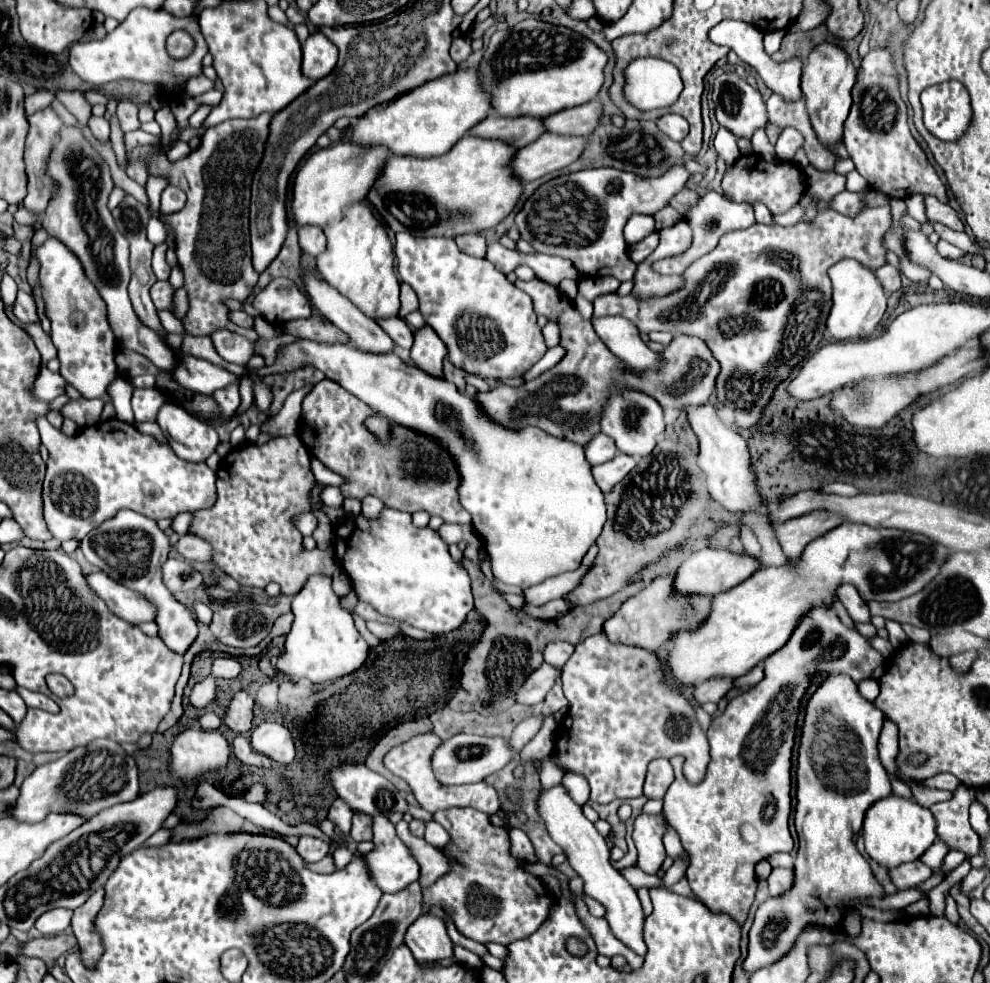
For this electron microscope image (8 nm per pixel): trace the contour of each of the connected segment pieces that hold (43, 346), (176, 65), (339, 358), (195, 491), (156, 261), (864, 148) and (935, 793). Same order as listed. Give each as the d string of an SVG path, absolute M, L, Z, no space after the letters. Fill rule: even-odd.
M4 305L4 308L5 312L7 312L7 316L33 338L41 355L42 366L45 366L49 360L57 357L57 350L53 345L50 336L45 333L40 323L24 324L15 318L13 310L10 307Z
M137 8L103 40L73 44L69 50L69 64L79 78L95 86L103 86L117 80L135 80L135 82L153 82L163 90L169 90L169 86L177 86L189 80L191 76L199 76L201 60L205 54L207 54L207 44L203 40L203 34L199 30L195 16L175 18L173 14L169 14L169 20L167 20L167 12L163 10ZM175 30L185 30L195 40L195 50L181 60L171 58L165 50L167 36Z
M295 340L285 344L277 350L277 360L271 366L275 374L295 372L303 366L313 366L321 370L327 378L341 384L347 392L369 404L379 414L387 416L389 420L413 428L417 432L425 432L433 436L449 454L453 456L455 464L461 470L467 470L469 484L461 486L461 504L467 512L473 514L473 526L483 540L487 554L491 556L491 566L495 578L509 586L517 586L521 590L541 584L551 576L559 576L563 572L577 570L581 566L583 556L587 554L589 546L601 534L605 524L605 504L599 486L591 476L591 464L585 458L585 450L569 440L555 438L539 428L525 428L525 430L507 430L495 424L491 418L479 410L477 402L465 394L461 394L451 382L433 378L415 366L405 364L393 352L387 354L371 354L353 348L353 344L321 344L313 340ZM443 404L445 408L453 410L451 416L439 420L435 416L435 406Z
M45 417L37 419L37 428L41 432L43 444L49 450L47 476L43 482L43 510L47 526L57 540L79 540L97 528L103 520L117 514L121 508L135 510L149 518L175 518L185 510L209 508L215 502L215 472L209 470L203 462L191 464L177 454L173 454L169 444L159 444L153 436L141 434L133 424L121 422L117 418L85 426L75 436L65 436L61 430L53 428Z
M159 244L155 246L155 252L153 252L153 272L157 280L167 280L171 272L171 266L165 262L165 250L167 250L167 244Z
M873 48L859 66L857 72L857 84L853 86L853 106L845 120L845 134L843 144L849 152L849 158L855 164L855 170L867 180L871 190L879 190L887 194L889 198L907 198L911 194L929 194L935 196L941 202L947 202L947 190L937 176L937 172L929 166L929 160L923 152L923 148L917 144L917 140L911 136L907 126L907 108L899 94L899 76L895 72L893 56L889 48Z
M911 782L909 784L911 790L913 790L913 798L919 802L919 806L923 808L929 808L931 804L943 802L947 800L949 792L947 790L929 790L929 788L921 788L917 782Z

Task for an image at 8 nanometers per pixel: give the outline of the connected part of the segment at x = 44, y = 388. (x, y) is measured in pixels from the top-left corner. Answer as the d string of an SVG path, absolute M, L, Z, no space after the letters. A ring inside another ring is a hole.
M41 368L39 376L35 378L35 384L33 384L31 394L37 400L49 402L49 400L65 394L65 380L63 380L61 374L55 374L55 372L47 370L47 368Z

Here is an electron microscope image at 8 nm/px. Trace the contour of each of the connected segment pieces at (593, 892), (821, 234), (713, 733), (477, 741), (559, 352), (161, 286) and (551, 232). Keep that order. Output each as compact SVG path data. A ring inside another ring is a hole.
M559 784L543 794L539 794L539 812L547 824L547 830L551 838L565 850L567 860L575 868L575 872L585 880L585 892L599 900L607 908L607 922L613 930L613 934L627 944L631 950L635 950L639 956L645 956L647 946L643 942L643 910L641 902L637 898L635 888L609 864L609 848L603 840L603 836L595 830L595 826L583 816L581 806L577 806L565 792L565 788Z
M813 166L805 168L805 176L809 184L807 190L815 192L827 202L827 210L819 212L811 222L801 222L791 228L753 224L747 230L725 234L713 252L705 254L683 272L683 286L673 294L653 296L647 300L641 300L633 294L629 296L603 294L595 298L595 316L625 316L639 328L643 318L643 334L649 334L653 330L679 332L679 334L697 336L703 342L707 342L711 354L717 358L721 366L721 372L715 382L715 398L735 414L739 428L757 426L763 410L773 398L775 388L789 378L791 370L797 364L801 364L809 354L813 354L819 348L825 332L825 320L831 310L831 280L827 276L827 270L843 258L855 258L871 270L877 270L887 262L885 248L881 246L881 238L883 238L883 230L887 230L891 222L889 205L865 208L865 212L861 212L859 218L843 216L831 210L831 198L845 190L846 177L833 170L821 172ZM725 322L729 322L729 334L721 330Z
M815 610L815 614L811 616L805 616L805 620L801 620L801 624L795 628L793 636L789 638L789 642L777 650L775 654L771 654L769 658L763 660L763 670L765 670L765 678L755 684L751 690L747 692L741 692L739 696L731 698L725 712L719 716L719 718L713 718L711 724L709 724L709 730L707 730L707 738L709 738L709 746L711 746L711 762L709 762L709 768L707 768L707 776L701 784L689 784L683 776L683 762L685 758L683 756L673 756L671 758L671 766L675 770L675 780L673 784L669 786L667 794L665 794L665 806L663 806L663 814L665 814L665 820L669 822L669 826L675 828L675 832L679 834L681 838L681 844L685 848L685 852L689 854L689 866L687 866L687 880L689 880L689 886L693 890L693 894L699 898L699 902L703 902L711 912L721 912L721 914L729 914L733 916L733 920L743 926L745 920L747 920L747 912L753 904L753 898L755 898L755 888L757 888L757 880L755 880L755 864L769 858L771 854L775 852L791 852L793 850L793 838L791 838L791 832L789 832L789 814L791 814L791 756L793 756L793 746L795 746L795 734L797 734L797 716L799 716L799 702L803 700L809 684L811 684L811 678L815 678L815 670L817 672L843 672L847 676L851 676L855 682L859 680L865 680L865 678L871 678L873 670L883 662L883 656L857 632L857 630L851 630L851 628L843 628L841 620L837 618L837 614L833 610Z
M457 734L445 740L433 754L433 770L443 784L471 784L471 782L481 782L485 776L501 770L511 762L511 758L513 758L513 748L509 746L509 740L501 736L487 738L477 734Z
M555 346L555 348L549 348L547 350L547 354L533 366L533 368L529 368L525 374L523 374L523 380L525 382L529 382L529 380L533 380L533 378L537 378L539 374L543 374L545 370L549 370L549 368L553 368L561 358L565 356L565 350L561 348L561 346Z
M155 282L151 286L151 300L157 310L173 310L175 288L169 282Z
M683 166L669 168L659 178L639 178L631 172L615 170L615 168L589 168L573 174L557 176L549 182L545 182L521 208L521 212L515 216L515 224L521 232L521 238L527 240L537 252L569 258L585 276L615 276L621 282L627 282L633 278L637 264L627 254L627 244L623 238L623 226L633 214L655 214L667 202L685 188L685 182L689 180L691 172L685 172Z

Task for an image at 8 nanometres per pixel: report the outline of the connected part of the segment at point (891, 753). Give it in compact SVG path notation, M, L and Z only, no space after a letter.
M885 720L881 736L879 736L879 758L891 778L893 778L893 772L897 770L895 756L897 756L897 724Z

